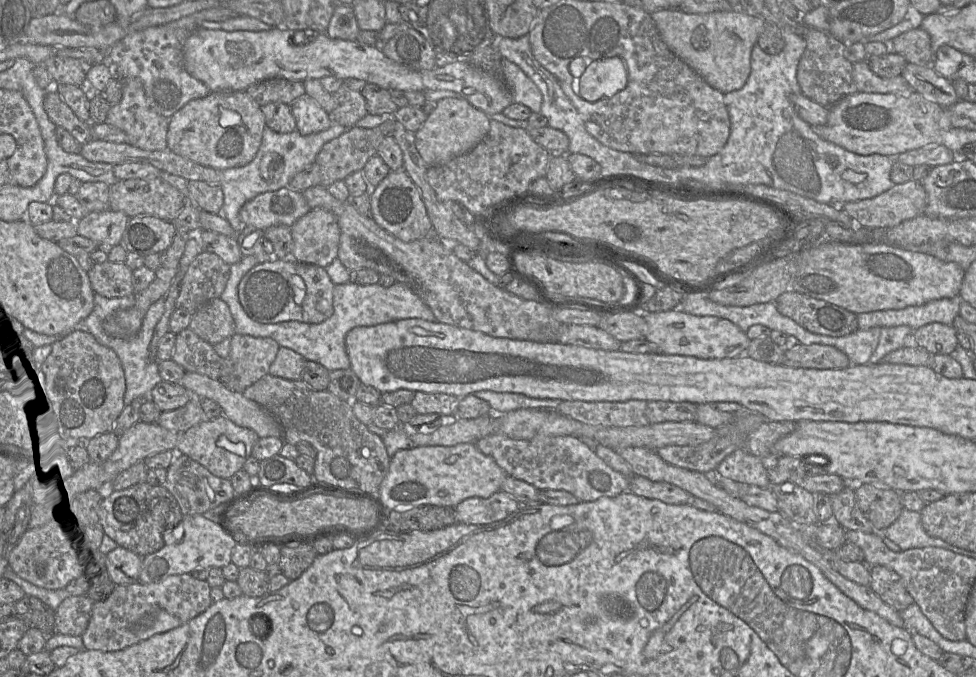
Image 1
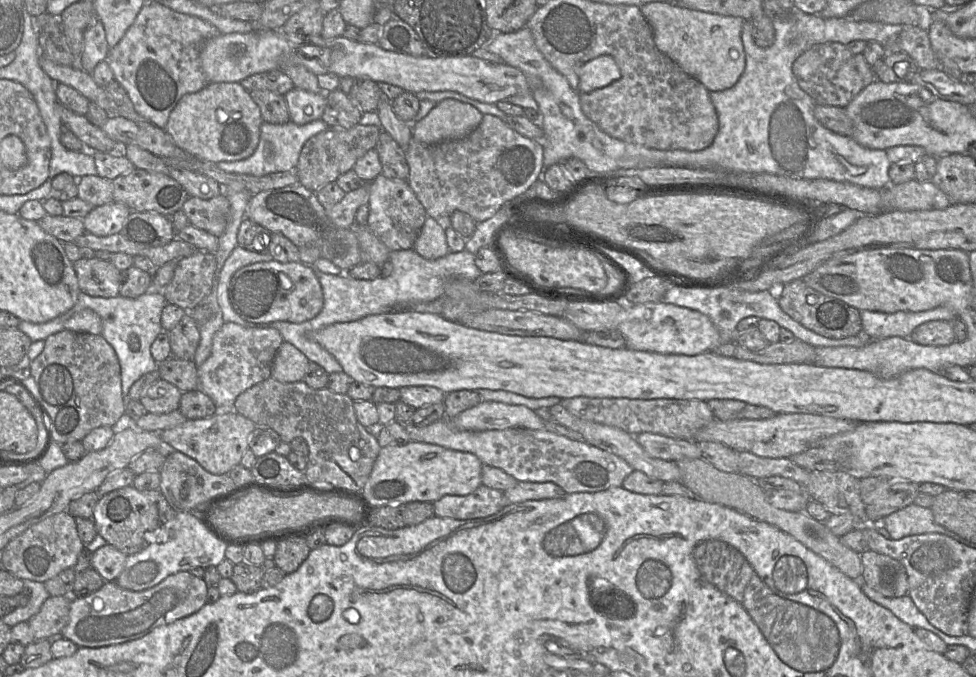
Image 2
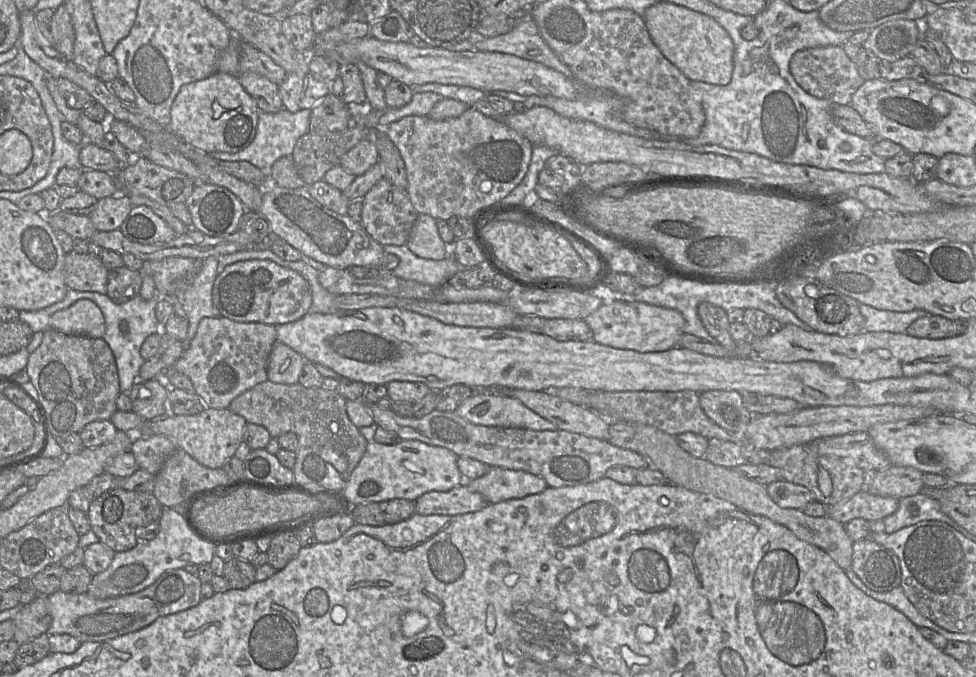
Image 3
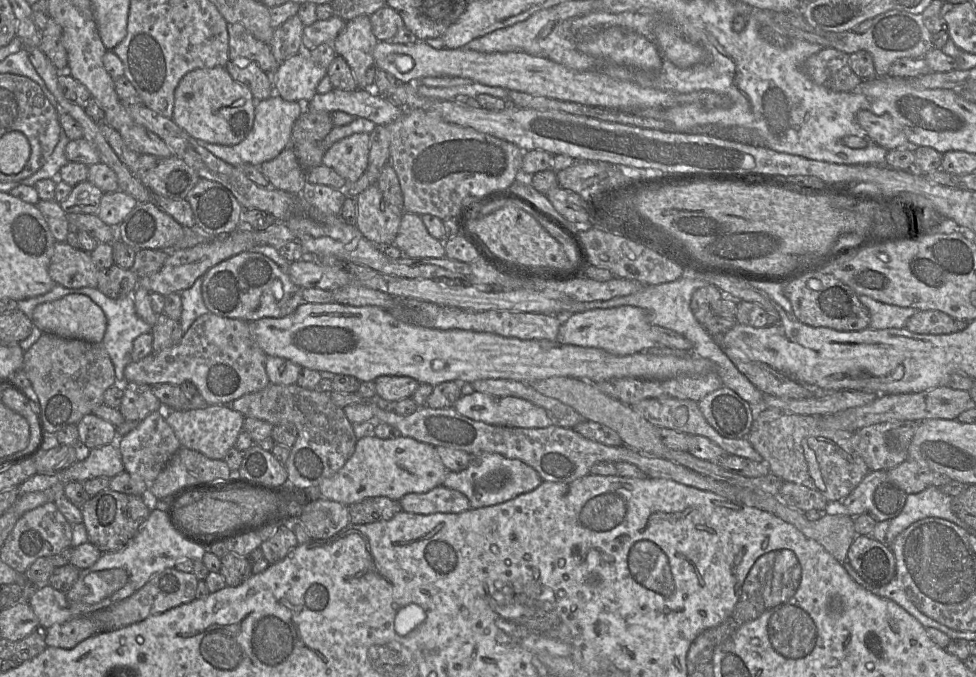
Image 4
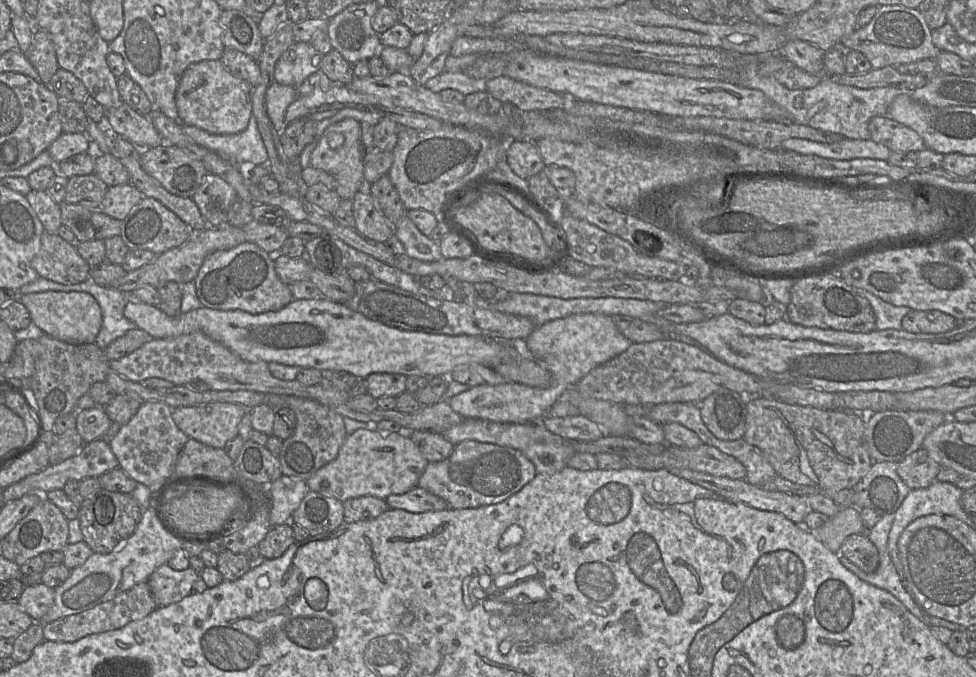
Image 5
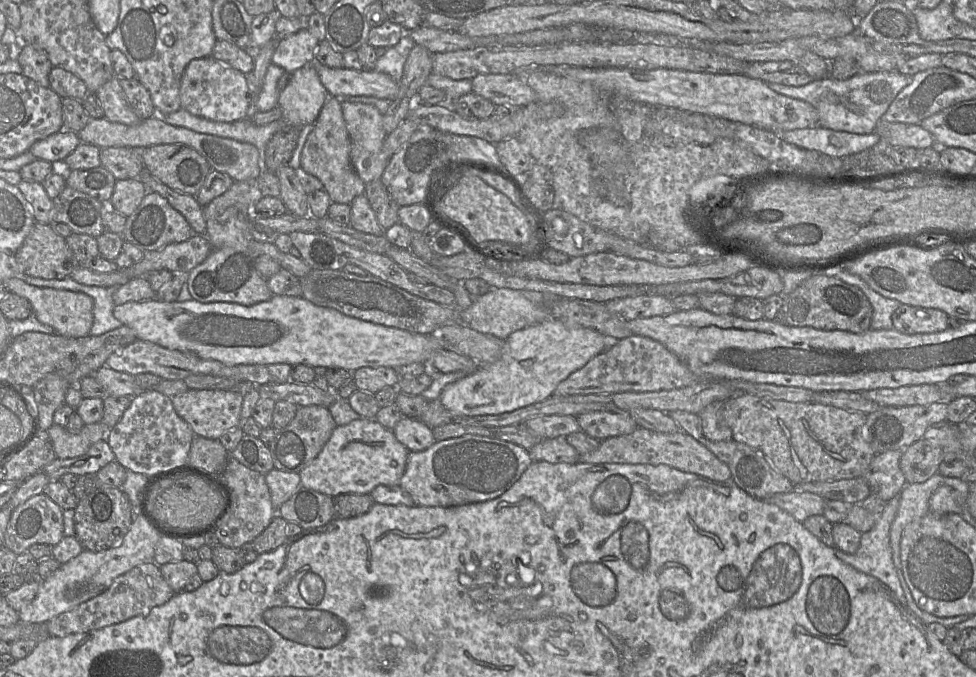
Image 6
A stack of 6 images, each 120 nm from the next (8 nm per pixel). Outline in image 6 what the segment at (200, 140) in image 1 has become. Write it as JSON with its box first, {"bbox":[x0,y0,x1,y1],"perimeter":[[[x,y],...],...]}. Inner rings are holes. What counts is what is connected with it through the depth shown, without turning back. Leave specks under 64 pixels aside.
{"bbox":[180,56,254,122],"perimeter":[[[209,56],[191,60],[184,70],[180,106],[191,114],[208,120],[234,122],[250,117],[254,109],[254,94],[244,73]]]}

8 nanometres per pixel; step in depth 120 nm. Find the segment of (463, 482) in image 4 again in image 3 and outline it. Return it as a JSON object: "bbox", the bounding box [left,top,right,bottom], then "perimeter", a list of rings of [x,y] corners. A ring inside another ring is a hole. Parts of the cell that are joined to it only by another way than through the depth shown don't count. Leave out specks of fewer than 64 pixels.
{"bbox":[464,467,549,504],"perimeter":[[[491,467],[483,476],[464,483],[469,490],[480,493],[489,504],[539,494],[549,487],[540,476],[501,467]]]}

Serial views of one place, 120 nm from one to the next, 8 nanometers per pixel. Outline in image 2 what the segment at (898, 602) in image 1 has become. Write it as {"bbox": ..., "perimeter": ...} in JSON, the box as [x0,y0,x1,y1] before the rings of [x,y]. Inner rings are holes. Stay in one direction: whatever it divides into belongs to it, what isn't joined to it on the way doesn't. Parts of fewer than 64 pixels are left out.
{"bbox":[860,549,908,597],"perimeter":[[[867,549],[861,556],[860,581],[885,597],[908,594],[908,577],[904,566],[896,559]]]}

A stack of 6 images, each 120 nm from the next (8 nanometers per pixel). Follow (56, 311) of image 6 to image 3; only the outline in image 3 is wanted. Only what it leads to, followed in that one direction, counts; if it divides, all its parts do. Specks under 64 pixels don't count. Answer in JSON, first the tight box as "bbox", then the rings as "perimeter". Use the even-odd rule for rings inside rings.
{"bbox":[49,299,106,338],"perimeter":[[[80,299],[70,307],[55,312],[50,318],[49,329],[67,335],[103,338],[106,325],[97,304],[88,299]]]}

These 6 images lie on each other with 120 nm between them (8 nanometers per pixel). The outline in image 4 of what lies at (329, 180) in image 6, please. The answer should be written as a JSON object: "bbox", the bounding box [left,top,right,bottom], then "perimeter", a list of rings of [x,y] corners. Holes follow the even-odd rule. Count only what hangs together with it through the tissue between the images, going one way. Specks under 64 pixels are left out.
{"bbox":[322,133,370,183],"perimeter":[[[356,133],[326,150],[322,165],[334,169],[348,183],[353,183],[366,172],[369,153],[370,133]]]}

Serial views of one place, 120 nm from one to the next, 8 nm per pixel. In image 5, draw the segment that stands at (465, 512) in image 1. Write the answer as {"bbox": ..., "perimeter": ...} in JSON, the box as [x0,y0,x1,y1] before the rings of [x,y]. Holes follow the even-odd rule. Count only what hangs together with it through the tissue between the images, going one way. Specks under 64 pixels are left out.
{"bbox":[385,486,448,513],"perimeter":[[[416,486],[404,494],[392,494],[385,499],[390,508],[412,513],[440,511],[448,508],[447,502],[427,490]]]}

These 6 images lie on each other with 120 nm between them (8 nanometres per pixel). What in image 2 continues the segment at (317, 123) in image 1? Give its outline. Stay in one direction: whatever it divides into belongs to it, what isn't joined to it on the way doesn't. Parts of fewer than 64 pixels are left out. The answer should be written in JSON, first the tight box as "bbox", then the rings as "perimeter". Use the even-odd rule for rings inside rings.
{"bbox":[284,87,327,125],"perimeter":[[[297,87],[287,92],[284,99],[290,121],[298,125],[320,120],[327,104],[326,93],[313,93]]]}

